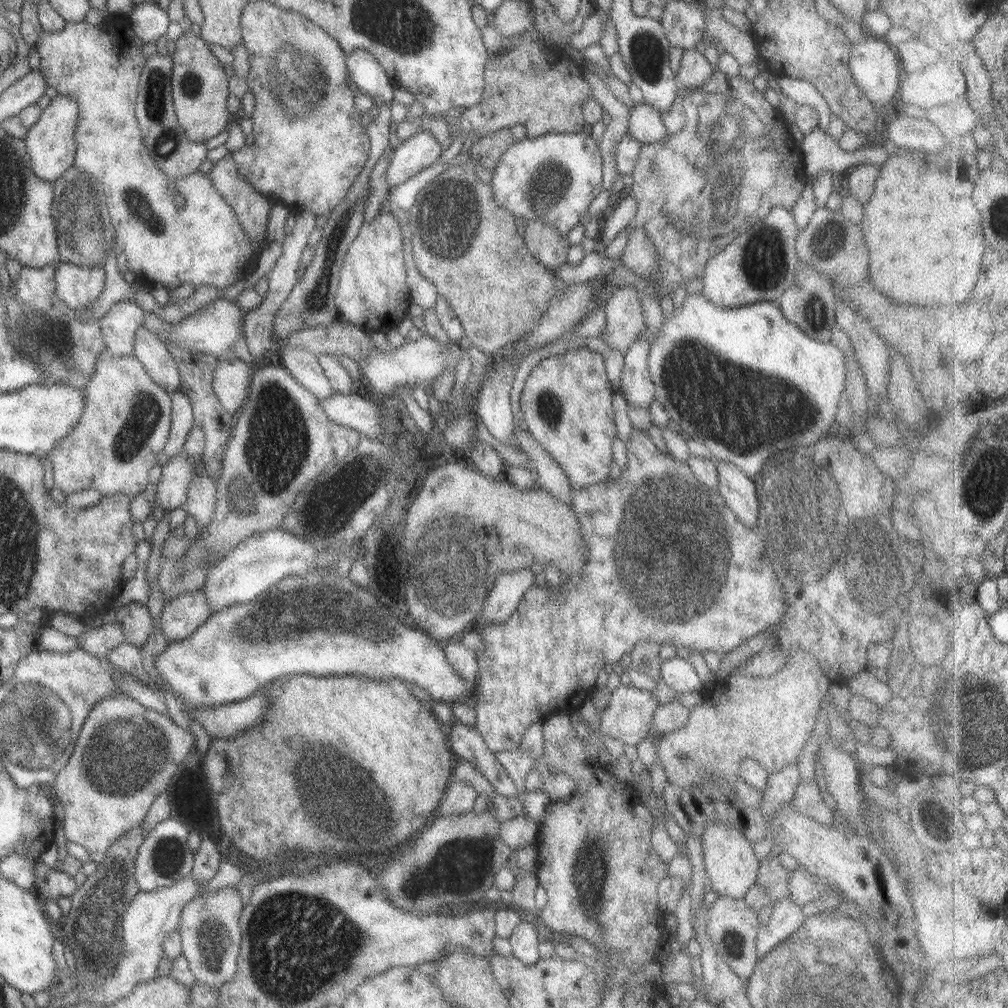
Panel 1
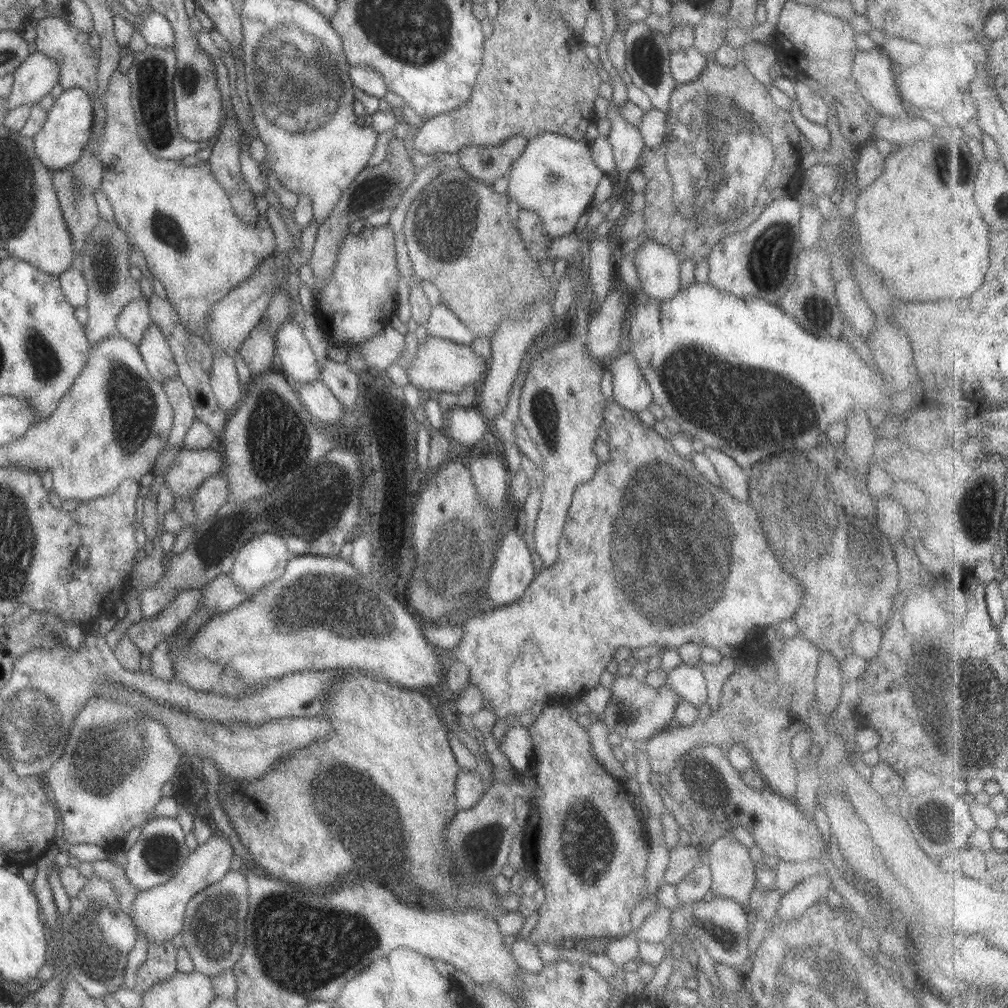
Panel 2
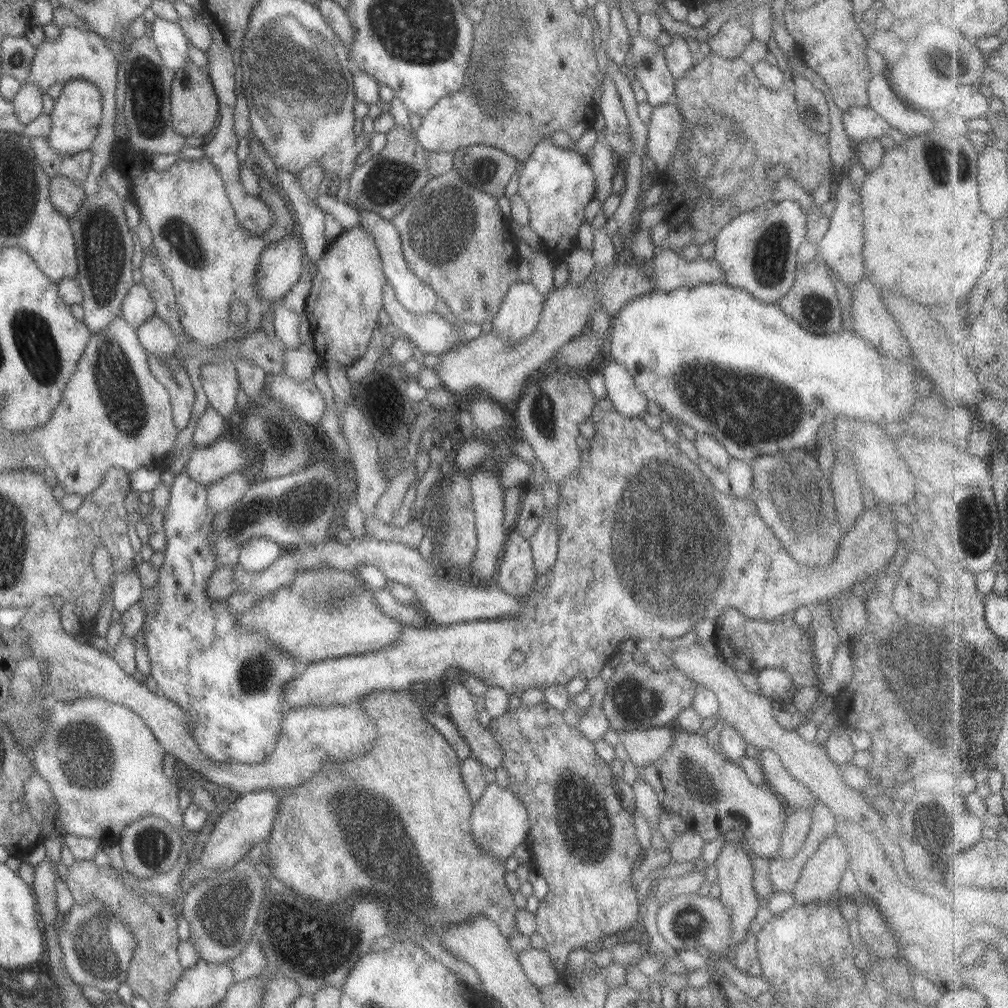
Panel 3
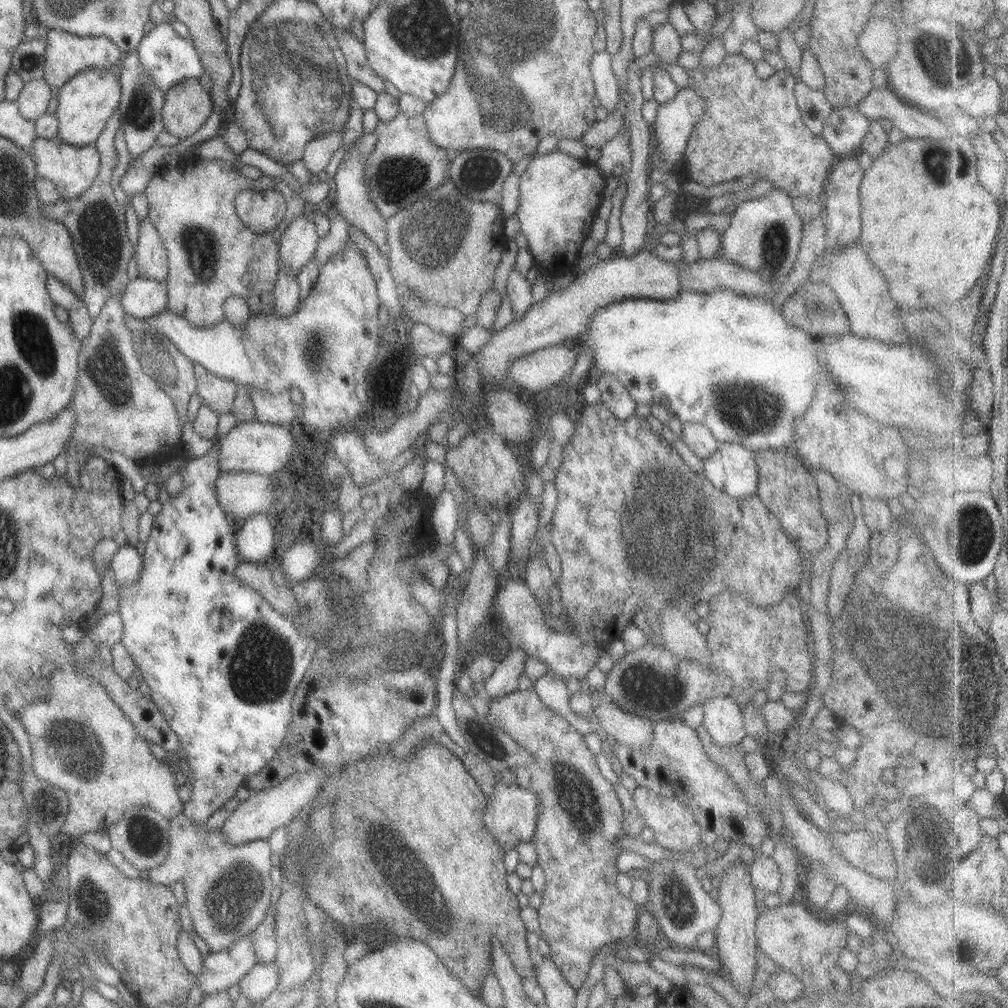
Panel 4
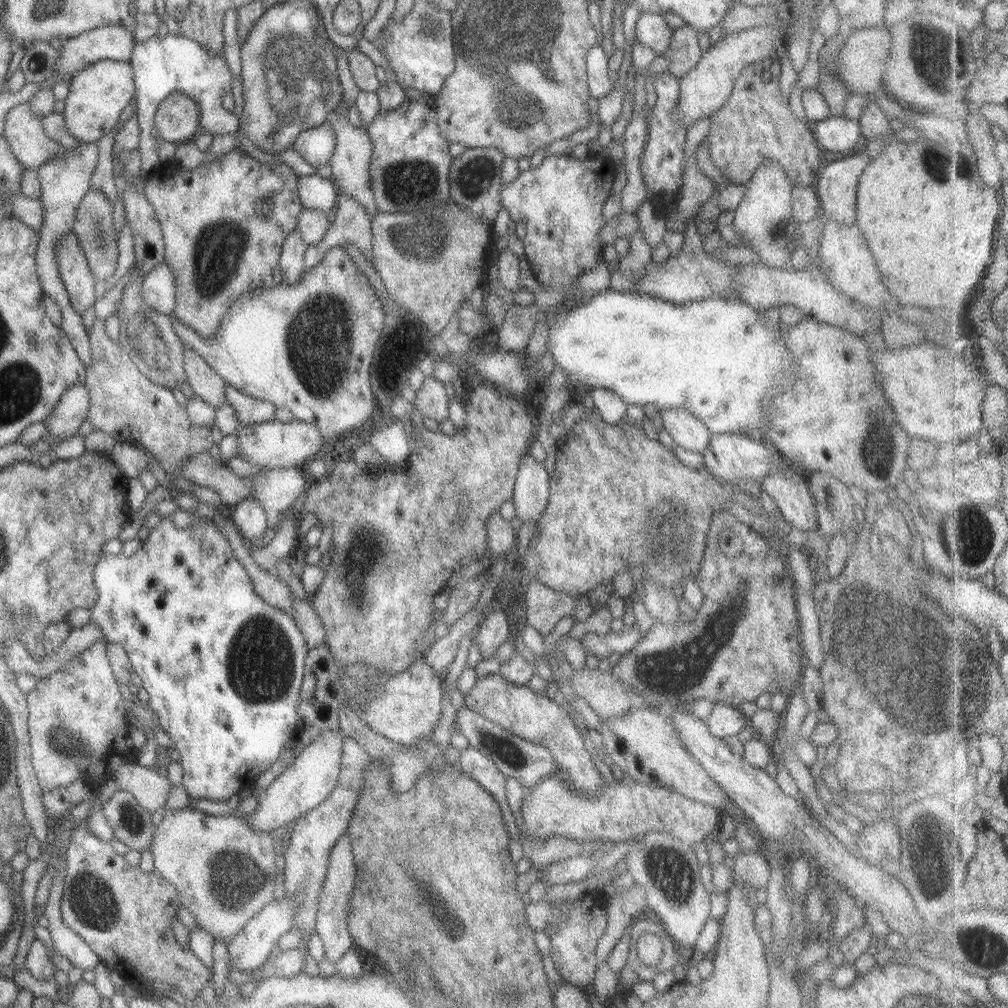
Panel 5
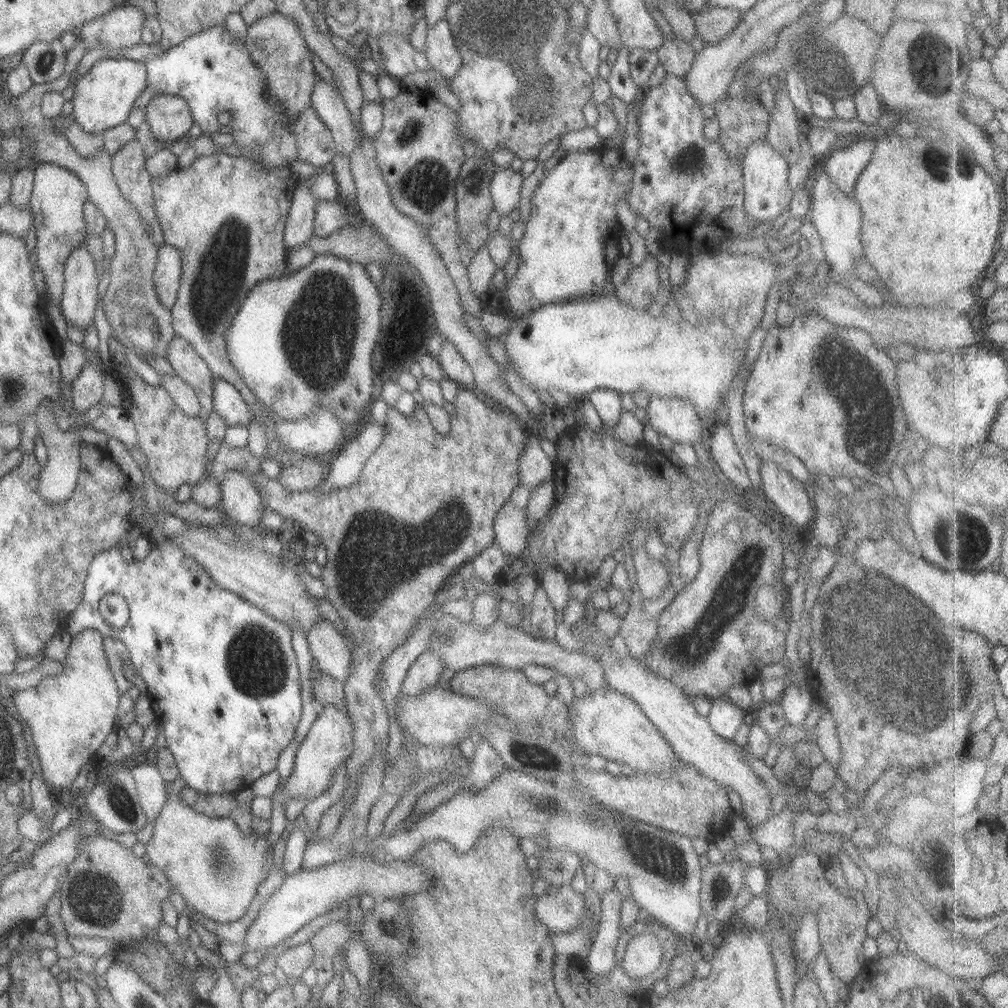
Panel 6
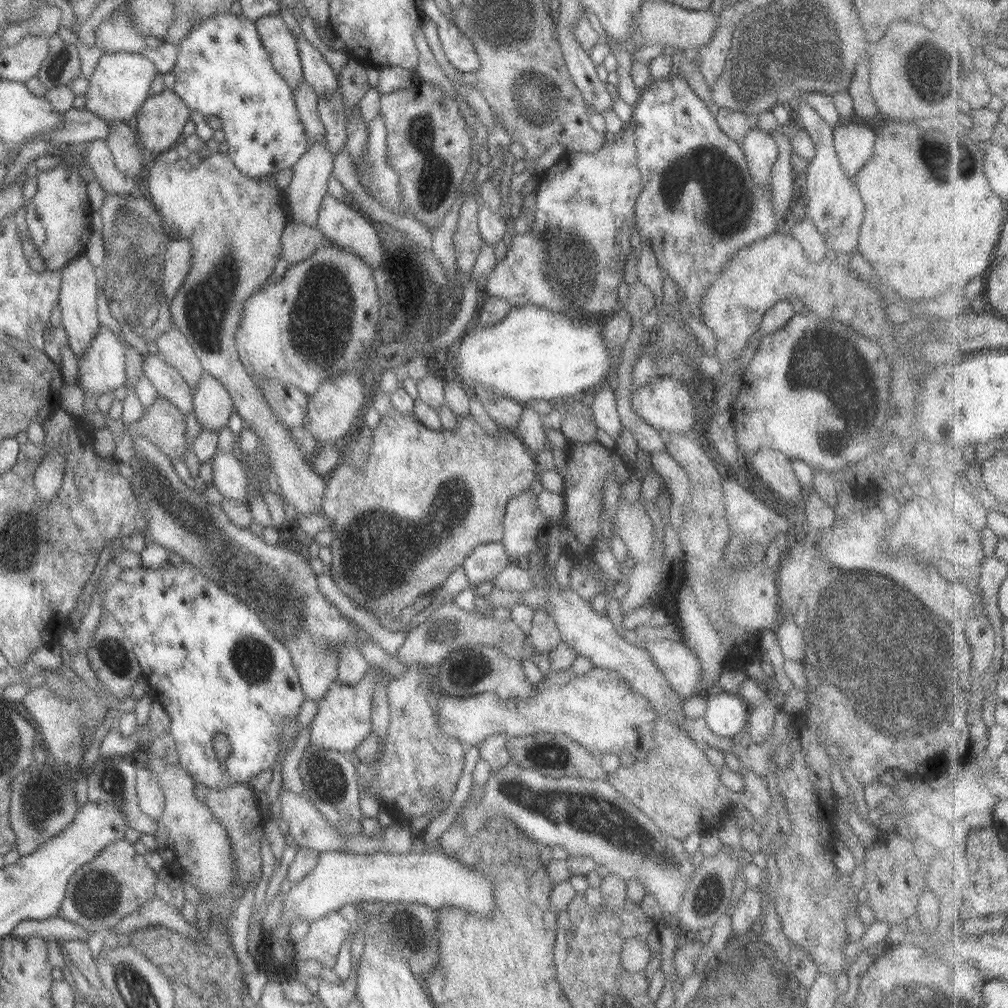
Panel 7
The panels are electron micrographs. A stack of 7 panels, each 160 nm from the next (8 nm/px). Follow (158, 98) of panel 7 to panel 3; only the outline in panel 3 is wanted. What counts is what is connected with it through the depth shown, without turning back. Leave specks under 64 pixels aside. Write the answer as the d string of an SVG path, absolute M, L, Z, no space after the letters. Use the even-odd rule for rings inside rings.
M190 60L181 69L174 70L170 85L170 115L172 129L179 136L207 138L213 131L215 118L218 117L218 102L209 77Z

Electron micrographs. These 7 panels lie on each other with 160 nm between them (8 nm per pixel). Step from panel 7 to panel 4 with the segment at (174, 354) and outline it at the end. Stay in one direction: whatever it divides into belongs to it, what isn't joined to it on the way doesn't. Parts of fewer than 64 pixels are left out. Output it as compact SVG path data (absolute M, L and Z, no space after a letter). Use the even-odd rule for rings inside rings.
M192 364L192 370L196 381L196 394L201 398L201 403L218 416L229 412L235 398L237 386L229 380L219 379L217 376L206 372L198 364Z

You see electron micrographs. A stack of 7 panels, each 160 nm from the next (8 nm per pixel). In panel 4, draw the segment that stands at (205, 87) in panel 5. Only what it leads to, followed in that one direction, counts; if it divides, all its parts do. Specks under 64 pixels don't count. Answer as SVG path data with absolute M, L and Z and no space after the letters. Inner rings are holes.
M170 23L156 24L149 32L144 33L135 50L150 81L163 92L183 79L198 80L204 72L193 43L189 38L184 39L173 31Z

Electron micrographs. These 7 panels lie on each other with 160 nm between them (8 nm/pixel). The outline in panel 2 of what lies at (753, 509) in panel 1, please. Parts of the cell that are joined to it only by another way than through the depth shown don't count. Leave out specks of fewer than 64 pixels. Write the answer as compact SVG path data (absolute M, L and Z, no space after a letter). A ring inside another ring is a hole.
M705 446L702 453L713 465L714 471L720 480L718 487L739 502L749 501L747 494L748 472L719 450Z

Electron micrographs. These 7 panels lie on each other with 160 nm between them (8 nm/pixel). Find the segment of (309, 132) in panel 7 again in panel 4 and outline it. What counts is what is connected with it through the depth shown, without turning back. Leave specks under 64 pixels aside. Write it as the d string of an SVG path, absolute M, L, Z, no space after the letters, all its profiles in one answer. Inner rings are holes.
M330 132L323 136L315 136L307 146L303 147L303 166L311 177L315 177L317 172L321 172L327 166L327 160L340 147L343 147L342 133Z

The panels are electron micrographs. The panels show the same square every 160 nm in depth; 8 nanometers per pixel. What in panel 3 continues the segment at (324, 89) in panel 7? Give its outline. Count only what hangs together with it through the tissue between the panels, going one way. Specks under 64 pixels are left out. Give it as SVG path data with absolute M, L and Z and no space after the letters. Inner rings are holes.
M357 208L361 220L359 226L363 227L367 234L371 235L377 247L381 270L383 271L385 282L394 292L396 301L408 312L414 315L426 315L434 312L434 304L436 294L429 288L429 285L423 284L412 272L409 270L407 263L402 255L400 238L398 230L392 225L391 221L381 218L378 214L360 210Z

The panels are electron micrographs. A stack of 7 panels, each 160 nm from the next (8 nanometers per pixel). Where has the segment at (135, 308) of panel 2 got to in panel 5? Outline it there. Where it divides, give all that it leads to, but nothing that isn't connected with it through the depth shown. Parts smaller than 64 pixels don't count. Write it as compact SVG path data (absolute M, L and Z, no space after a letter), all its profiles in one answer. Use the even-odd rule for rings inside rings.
M163 263L151 268L142 276L138 293L149 308L170 315L174 305L174 282L169 267Z

